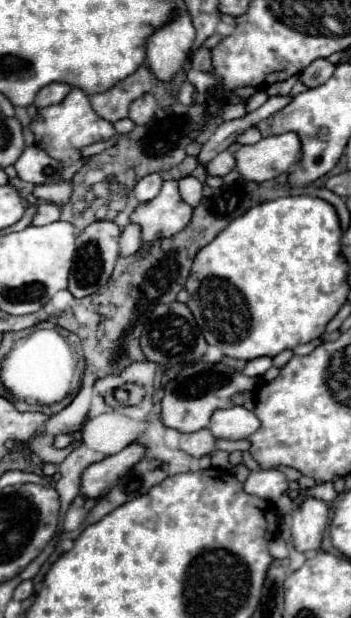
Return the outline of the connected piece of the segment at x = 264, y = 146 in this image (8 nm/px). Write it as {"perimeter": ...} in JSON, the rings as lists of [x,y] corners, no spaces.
{"perimeter":[[[297,133],[263,137],[255,145],[243,145],[235,153],[235,169],[245,181],[273,179],[299,161],[301,143]]]}

